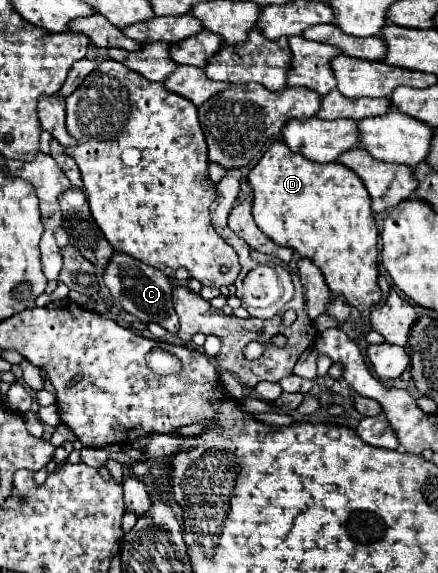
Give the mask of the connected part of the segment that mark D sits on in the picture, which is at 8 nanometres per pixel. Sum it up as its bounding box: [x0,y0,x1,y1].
[248,141,382,309]

